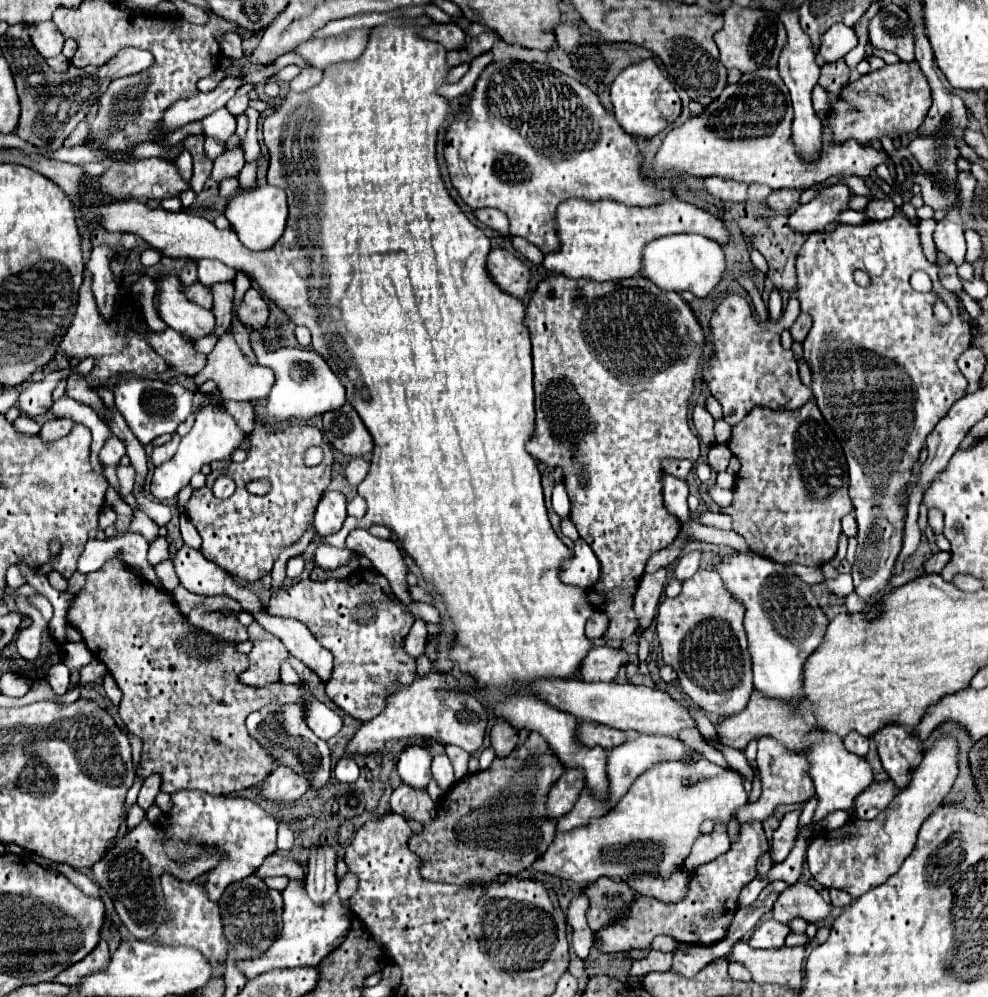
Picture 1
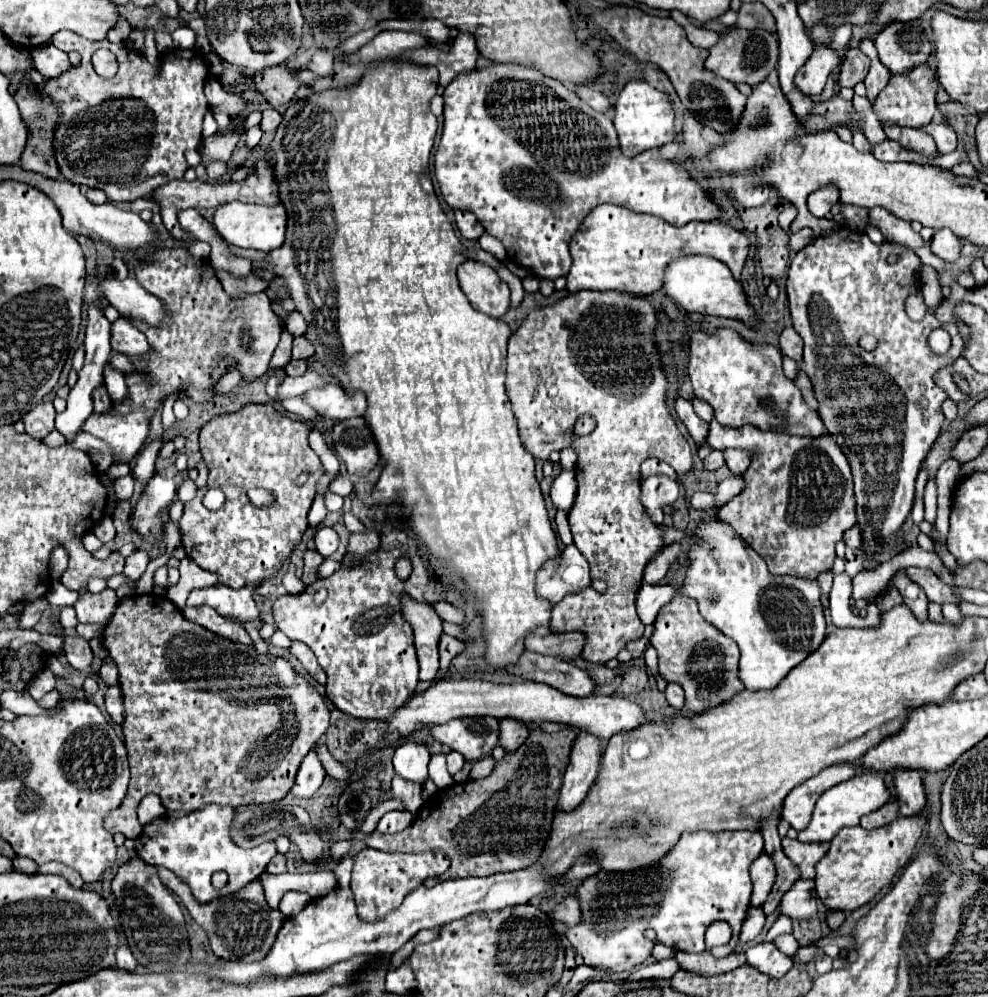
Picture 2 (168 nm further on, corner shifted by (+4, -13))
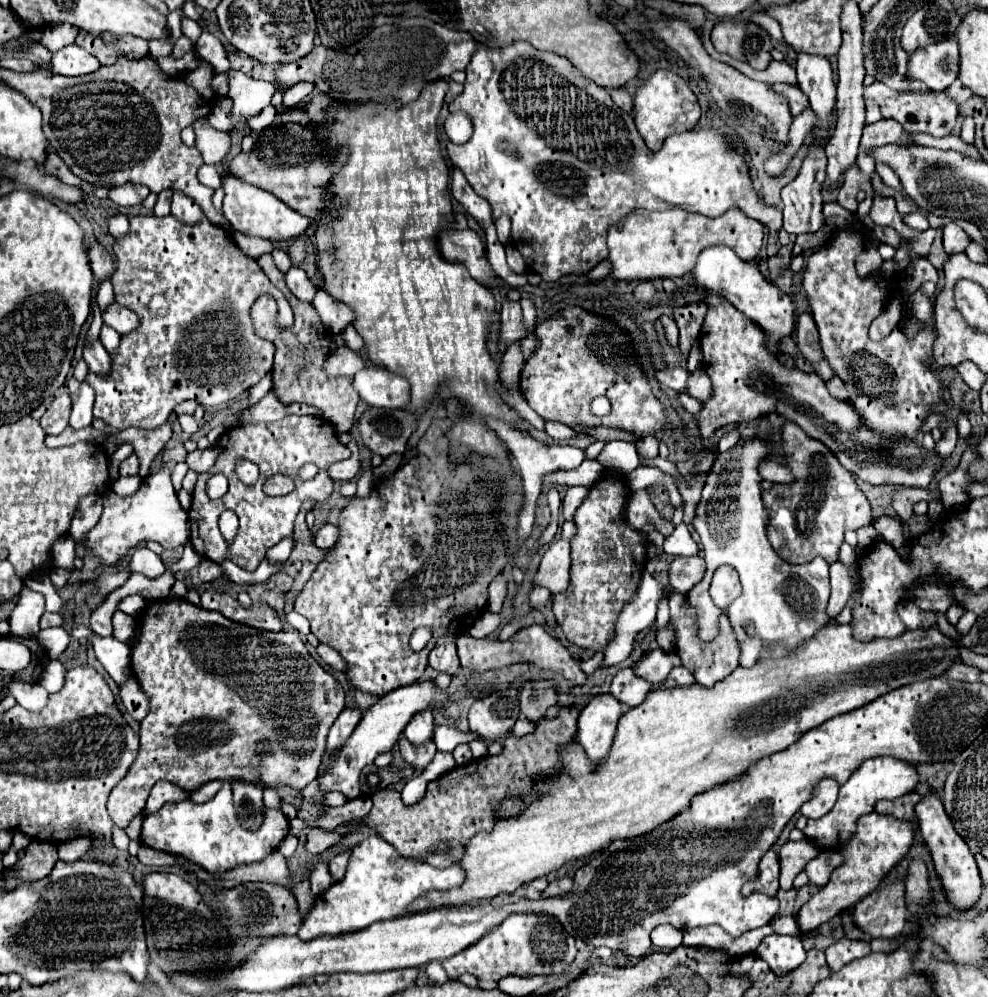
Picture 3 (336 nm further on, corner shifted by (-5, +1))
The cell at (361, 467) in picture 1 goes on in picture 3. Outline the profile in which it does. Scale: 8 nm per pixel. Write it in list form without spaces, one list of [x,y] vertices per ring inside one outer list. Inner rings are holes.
[[[351,454],[347,460],[341,460],[341,462],[335,462],[331,468],[329,468],[329,476],[335,480],[335,482],[349,482],[357,476],[357,472],[361,470],[361,464],[359,464],[359,456],[357,454]]]

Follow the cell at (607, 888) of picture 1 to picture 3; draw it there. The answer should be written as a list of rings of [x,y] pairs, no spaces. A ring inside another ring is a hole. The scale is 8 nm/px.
[[[565,876],[565,878],[559,878],[559,880],[551,882],[551,884],[549,884],[549,886],[543,890],[543,896],[545,896],[545,898],[567,896],[567,894],[571,892],[571,888],[573,888],[573,880],[571,880],[569,876]]]

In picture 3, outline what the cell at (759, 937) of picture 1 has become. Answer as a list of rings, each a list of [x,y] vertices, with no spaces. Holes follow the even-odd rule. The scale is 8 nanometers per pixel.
[[[765,936],[757,948],[757,956],[769,964],[775,974],[787,974],[805,960],[801,938],[795,936]]]

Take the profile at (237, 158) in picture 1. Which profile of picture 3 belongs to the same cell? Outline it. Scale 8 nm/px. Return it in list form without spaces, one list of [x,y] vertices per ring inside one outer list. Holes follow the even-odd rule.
[[[199,118],[193,124],[197,136],[197,148],[203,154],[205,164],[221,164],[231,150],[231,136],[217,132],[205,118]]]

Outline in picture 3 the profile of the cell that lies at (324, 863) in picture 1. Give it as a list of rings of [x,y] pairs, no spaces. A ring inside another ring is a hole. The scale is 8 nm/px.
[[[233,782],[233,804],[239,824],[245,830],[259,830],[263,824],[263,800],[259,784]]]

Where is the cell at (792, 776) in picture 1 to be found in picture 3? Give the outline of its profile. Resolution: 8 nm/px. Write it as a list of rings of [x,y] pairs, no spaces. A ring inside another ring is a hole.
[[[821,778],[813,786],[811,800],[807,800],[801,806],[801,814],[805,818],[821,818],[821,816],[825,816],[833,808],[833,804],[837,800],[837,790],[839,790],[839,784],[837,784],[835,778]]]

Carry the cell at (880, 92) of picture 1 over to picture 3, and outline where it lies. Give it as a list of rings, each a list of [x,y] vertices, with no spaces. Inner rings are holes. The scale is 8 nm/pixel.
[[[951,38],[943,40],[941,44],[933,44],[929,48],[913,52],[907,64],[907,72],[911,80],[931,86],[933,92],[943,92],[957,78],[957,64],[959,64],[959,46]]]

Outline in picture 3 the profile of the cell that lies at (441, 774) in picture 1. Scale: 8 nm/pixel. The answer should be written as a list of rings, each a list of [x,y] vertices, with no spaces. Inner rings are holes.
[[[435,726],[435,732],[433,732],[433,742],[439,752],[453,752],[455,746],[469,740],[471,740],[471,734],[459,732],[451,726]]]

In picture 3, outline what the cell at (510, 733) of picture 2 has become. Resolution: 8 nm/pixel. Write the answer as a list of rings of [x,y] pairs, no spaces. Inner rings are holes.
[[[533,680],[525,688],[521,688],[519,694],[519,706],[521,706],[521,718],[529,722],[539,722],[547,708],[557,702],[557,692],[553,688],[553,682],[545,680]]]

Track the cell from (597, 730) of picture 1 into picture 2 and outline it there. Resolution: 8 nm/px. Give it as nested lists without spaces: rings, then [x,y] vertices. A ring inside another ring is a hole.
[[[536,728],[530,732],[524,746],[506,752],[488,778],[466,780],[438,790],[424,802],[406,830],[398,834],[372,832],[364,838],[364,844],[382,852],[444,850],[452,866],[440,878],[426,882],[428,886],[448,878],[490,876],[528,868],[538,862],[550,834],[560,796],[558,790],[574,740],[576,732],[572,728],[554,734]]]

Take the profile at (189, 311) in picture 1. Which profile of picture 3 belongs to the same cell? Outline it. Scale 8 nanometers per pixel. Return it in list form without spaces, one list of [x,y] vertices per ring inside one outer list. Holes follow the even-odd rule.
[[[97,242],[87,250],[89,252],[89,262],[91,262],[91,270],[99,280],[109,280],[113,276],[113,272],[117,272],[115,268],[115,260],[111,260],[111,254],[107,250],[103,250]]]

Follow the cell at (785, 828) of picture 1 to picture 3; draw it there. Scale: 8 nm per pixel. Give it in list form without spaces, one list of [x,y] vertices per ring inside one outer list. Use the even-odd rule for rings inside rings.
[[[767,850],[765,852],[765,856],[761,858],[761,864],[759,864],[757,880],[743,888],[745,894],[749,894],[753,890],[755,892],[763,892],[767,896],[775,896],[777,894],[777,890],[779,890],[779,860],[777,860],[775,850]]]

